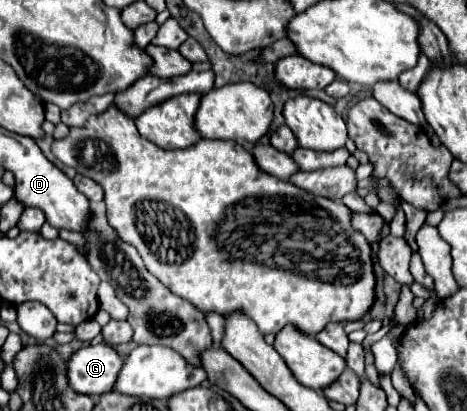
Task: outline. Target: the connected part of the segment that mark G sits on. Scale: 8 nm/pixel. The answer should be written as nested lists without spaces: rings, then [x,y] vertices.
[[[110,345],[82,347],[68,361],[68,385],[84,395],[102,395],[114,387],[120,367],[122,359]]]

